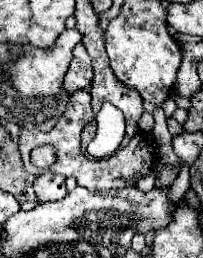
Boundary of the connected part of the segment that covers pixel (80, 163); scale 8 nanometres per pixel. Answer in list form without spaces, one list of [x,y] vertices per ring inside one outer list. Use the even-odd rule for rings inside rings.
[[[80,90],[80,92],[74,92],[70,96],[70,102],[68,102],[68,110],[62,114],[62,118],[56,122],[56,126],[50,130],[50,132],[38,132],[38,130],[22,130],[20,132],[20,152],[22,152],[22,162],[24,162],[24,168],[38,176],[42,174],[44,170],[50,170],[50,172],[56,172],[56,174],[62,174],[62,176],[74,176],[78,180],[80,186],[88,188],[88,190],[110,190],[110,188],[124,188],[124,186],[134,186],[138,178],[146,176],[146,172],[150,170],[152,162],[156,160],[156,152],[154,152],[154,146],[150,142],[146,142],[142,136],[134,136],[130,140],[130,144],[126,148],[118,148],[112,156],[108,158],[90,158],[82,152],[80,148],[80,134],[82,134],[82,128],[84,124],[88,124],[88,120],[92,118],[92,108],[90,108],[90,94]],[[42,144],[50,144],[56,152],[56,162],[48,168],[36,168],[32,162],[30,162],[30,152]]]

